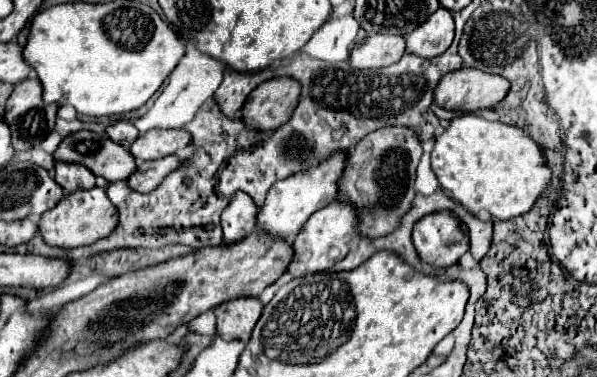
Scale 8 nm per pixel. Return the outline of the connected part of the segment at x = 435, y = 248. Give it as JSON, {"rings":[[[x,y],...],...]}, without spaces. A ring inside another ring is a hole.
{"rings":[[[450,210],[434,212],[418,220],[412,240],[418,256],[436,268],[456,264],[468,250],[468,236]]]}

